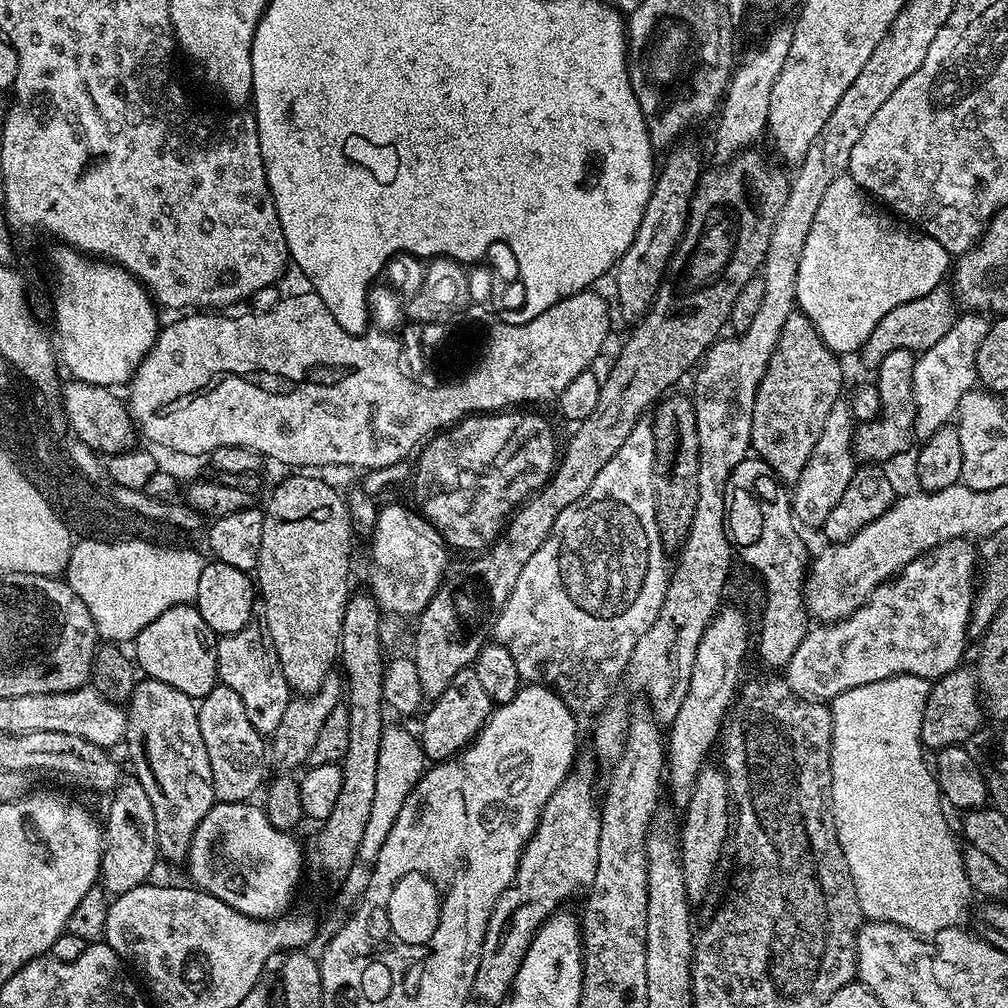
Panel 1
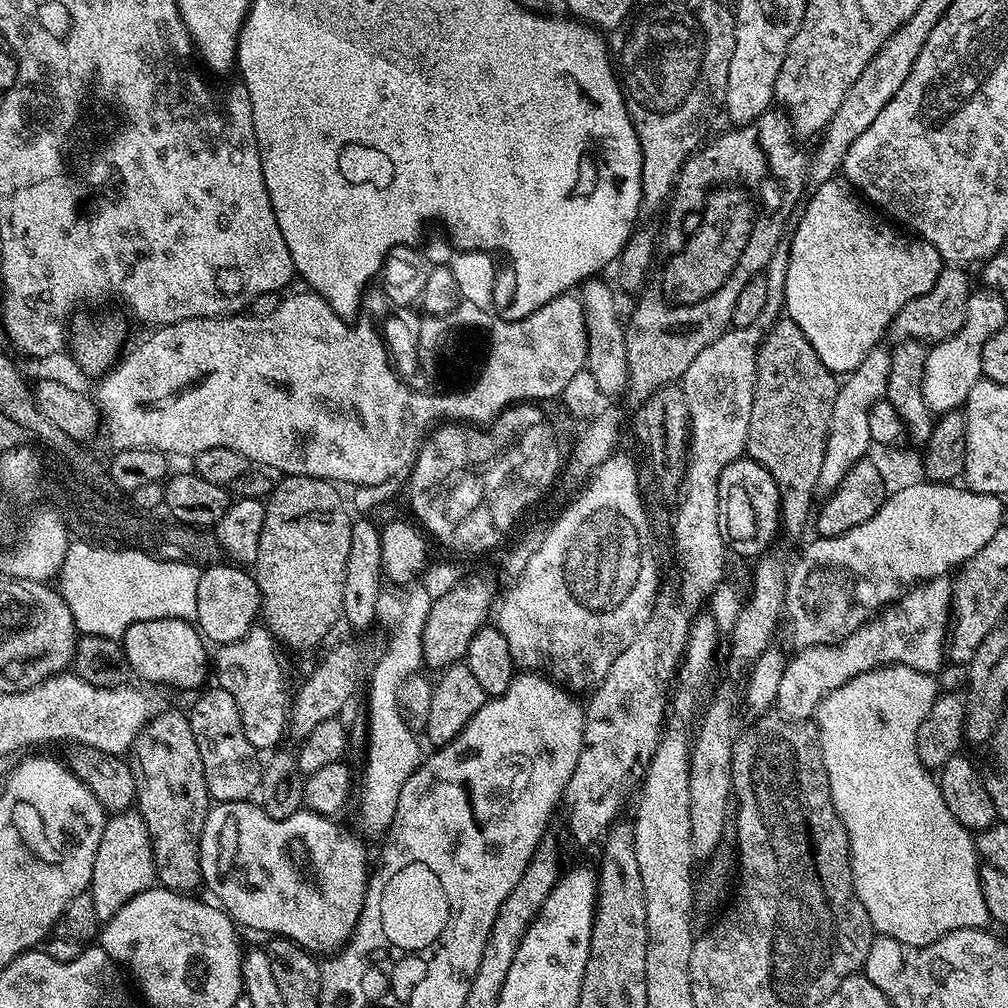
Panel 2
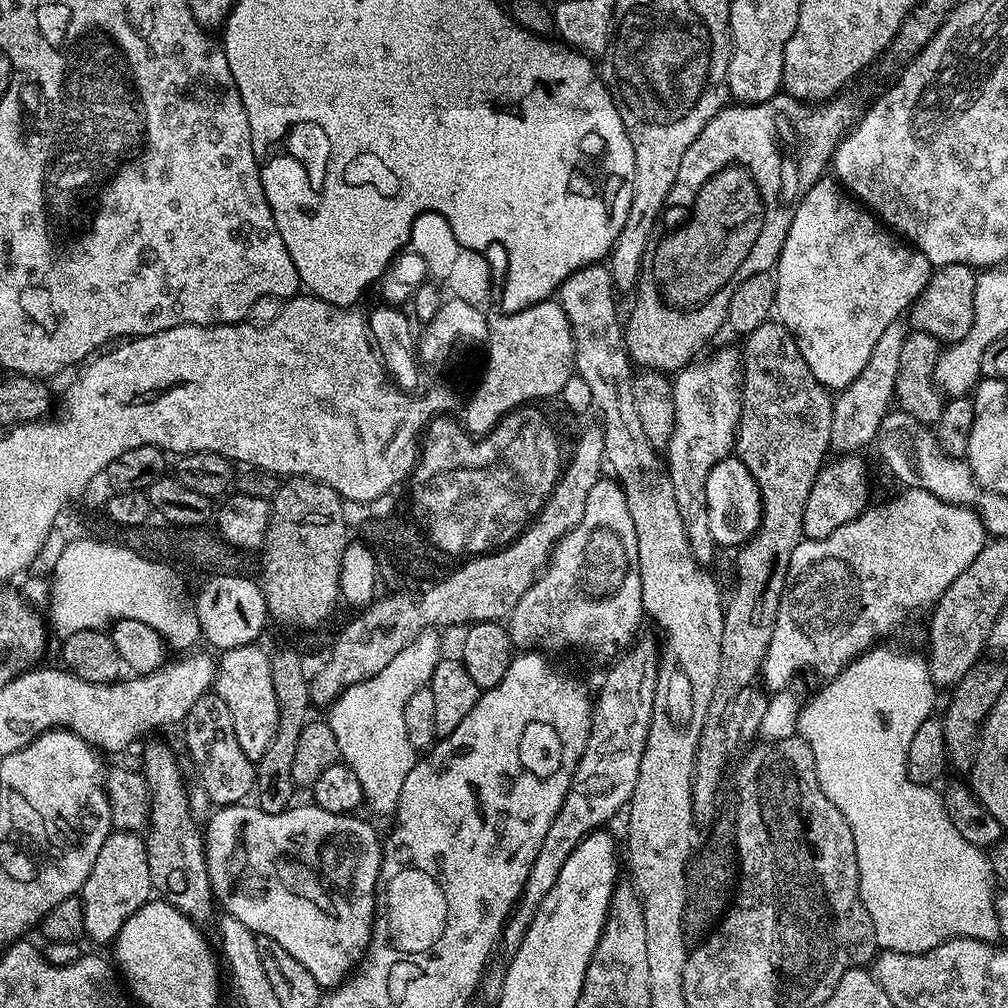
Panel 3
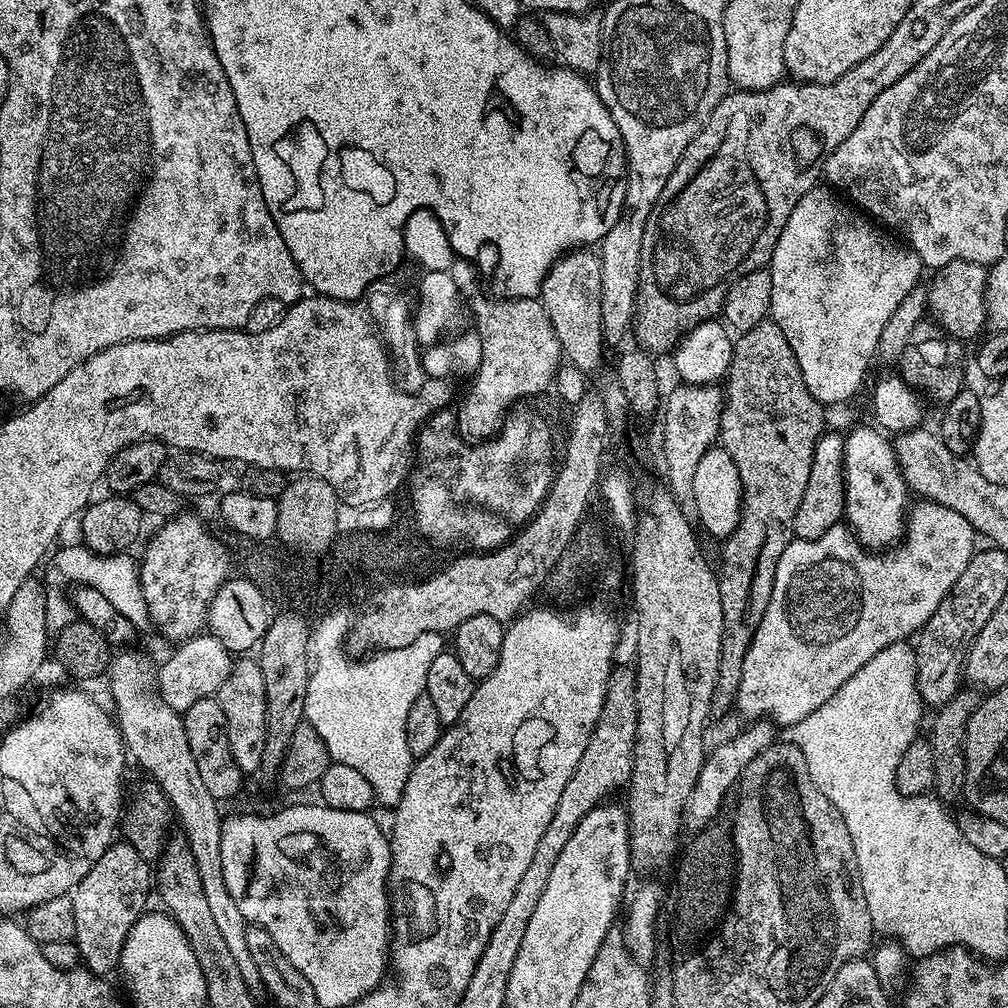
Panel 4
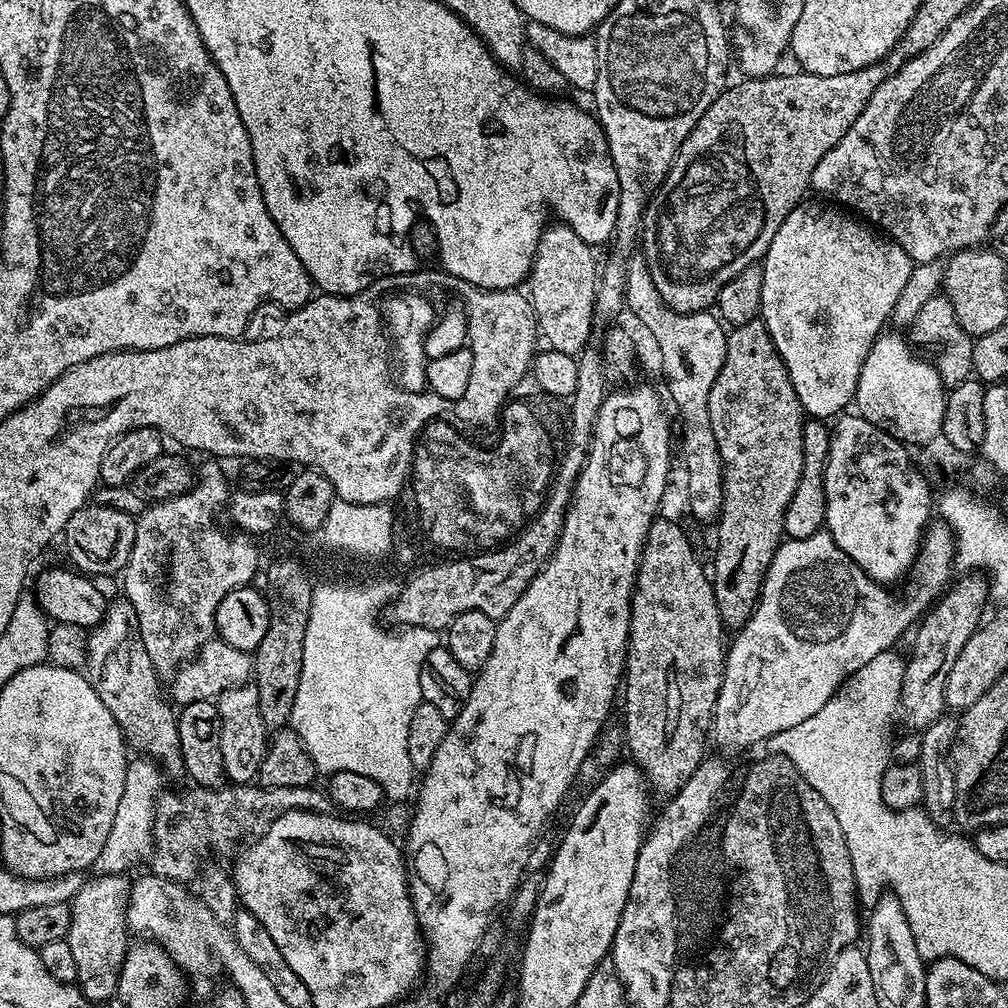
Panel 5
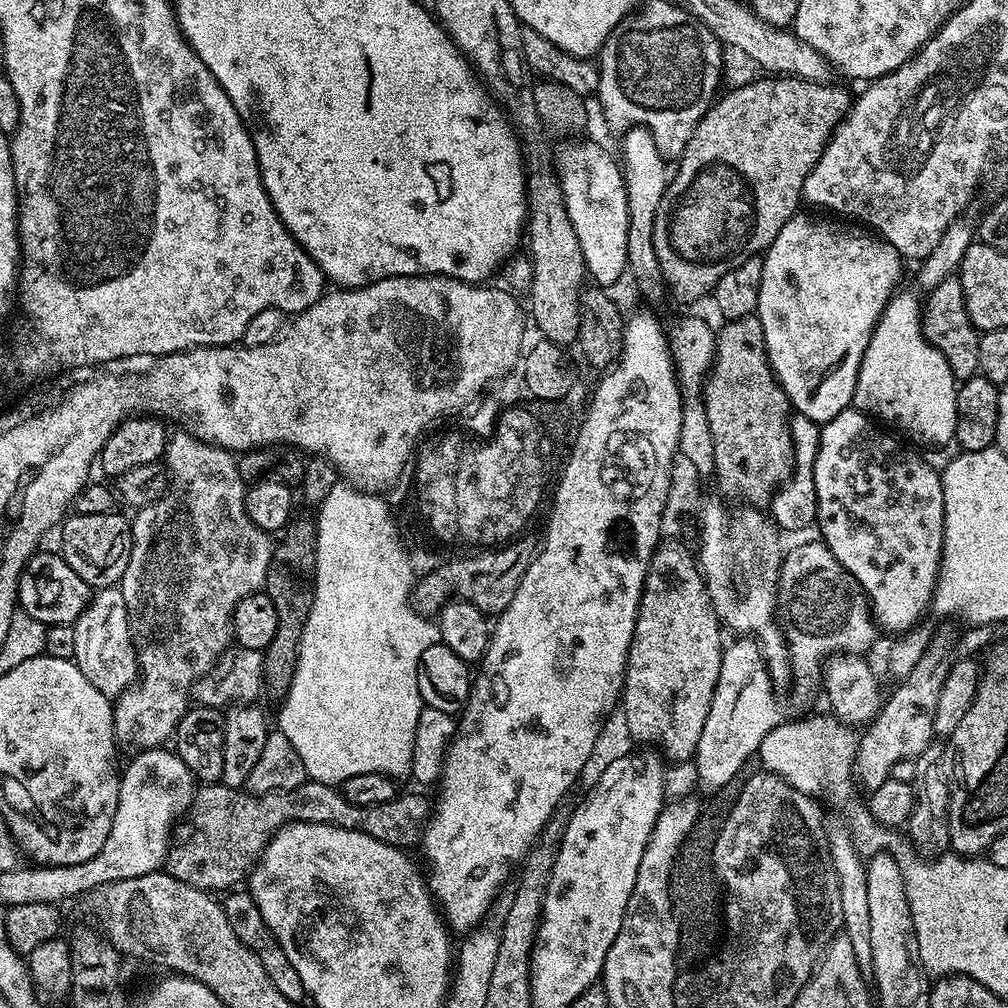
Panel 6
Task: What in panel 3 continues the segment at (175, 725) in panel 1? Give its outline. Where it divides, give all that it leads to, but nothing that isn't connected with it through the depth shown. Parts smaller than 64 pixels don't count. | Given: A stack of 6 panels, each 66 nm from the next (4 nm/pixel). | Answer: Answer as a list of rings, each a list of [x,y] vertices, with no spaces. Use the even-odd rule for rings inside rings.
[[[152,744],[144,752],[144,765],[142,765],[144,781],[148,783],[148,789],[152,795],[152,809],[148,815],[150,827],[146,832],[146,854],[148,855],[150,882],[153,889],[170,906],[182,910],[194,921],[197,926],[204,923],[212,916],[212,904],[214,908],[214,897],[212,895],[212,883],[204,857],[204,840],[198,821],[192,817],[190,802],[188,801],[188,788],[184,784],[184,776],[180,773],[180,764],[176,756],[164,744]]]

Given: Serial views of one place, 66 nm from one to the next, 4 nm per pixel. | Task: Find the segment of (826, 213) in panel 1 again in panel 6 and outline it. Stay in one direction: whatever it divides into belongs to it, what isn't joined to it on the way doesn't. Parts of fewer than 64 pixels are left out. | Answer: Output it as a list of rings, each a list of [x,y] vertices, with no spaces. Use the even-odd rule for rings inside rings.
[[[797,214],[786,222],[786,226],[782,226],[782,230],[778,230],[778,238],[774,238],[774,242],[762,256],[764,261],[762,266],[762,290],[758,290],[758,306],[755,310],[755,315],[759,316],[762,322],[764,348],[768,352],[768,361],[772,367],[772,373],[776,375],[776,380],[782,386],[784,393],[788,395],[789,405],[797,413],[808,416],[812,421],[819,424],[823,424],[830,418],[837,417],[838,414],[845,412],[847,408],[853,407],[852,399],[858,382],[858,366],[862,362],[862,354],[866,352],[866,346],[870,342],[872,331],[882,314],[882,310],[897,291],[898,285],[896,283],[900,280],[900,271],[906,267],[900,251],[889,240],[884,239],[875,231],[864,226],[857,226],[852,222],[841,222],[836,218],[828,219],[832,220],[815,220],[812,216]]]

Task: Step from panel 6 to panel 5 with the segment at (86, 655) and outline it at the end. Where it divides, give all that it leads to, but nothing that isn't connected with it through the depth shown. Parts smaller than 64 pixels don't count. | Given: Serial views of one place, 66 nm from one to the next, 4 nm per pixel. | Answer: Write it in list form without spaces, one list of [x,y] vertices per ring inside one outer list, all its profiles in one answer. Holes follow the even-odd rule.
[[[127,602],[109,603],[104,619],[91,629],[87,663],[97,664],[94,675],[96,692],[102,702],[106,702],[106,710],[114,714],[116,725],[124,732],[127,747],[147,754],[169,777],[181,775],[184,772],[184,759],[180,753],[177,713],[166,696],[164,701],[160,693],[156,667],[150,662],[150,654],[146,654],[146,646],[142,646],[136,615]]]

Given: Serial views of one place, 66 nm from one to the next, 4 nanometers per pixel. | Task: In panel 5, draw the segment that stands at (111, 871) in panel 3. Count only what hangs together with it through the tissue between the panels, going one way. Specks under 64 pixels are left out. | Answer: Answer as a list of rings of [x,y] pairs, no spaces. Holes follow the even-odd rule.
[[[123,873],[93,875],[85,879],[78,894],[69,903],[71,924],[66,939],[73,952],[76,984],[88,998],[101,1004],[115,995],[130,947],[127,915],[132,884],[128,879]]]

